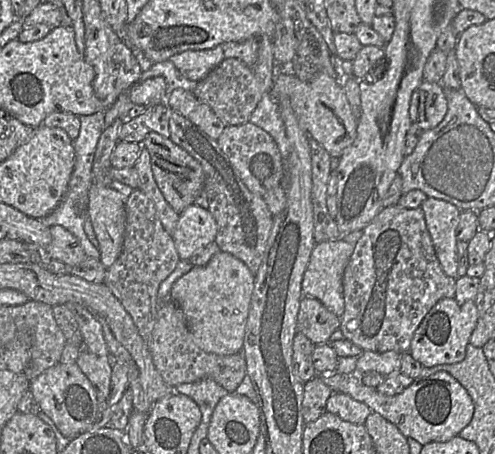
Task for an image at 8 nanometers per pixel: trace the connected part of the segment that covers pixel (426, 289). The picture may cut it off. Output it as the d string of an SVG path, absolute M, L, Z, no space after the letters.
M397 204L387 206L363 229L362 236L354 245L353 253L345 268L343 275L344 313L341 316L339 331L344 338L361 347L363 351L396 351L399 353L406 353L409 351L413 334L425 315L439 300L447 297L454 297L455 285L456 279L449 277L444 273L436 256L432 239L426 226L424 212L421 207L408 209L402 208Z

